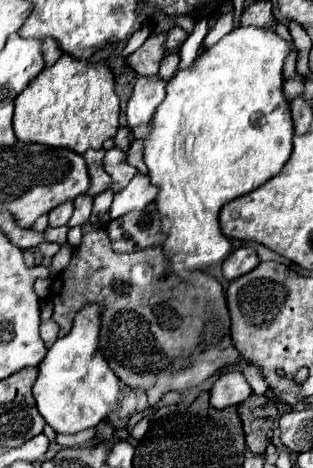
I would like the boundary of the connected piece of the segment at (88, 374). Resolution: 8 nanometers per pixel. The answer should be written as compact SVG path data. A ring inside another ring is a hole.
M88 306L78 314L74 330L54 342L38 370L34 400L38 412L56 434L78 434L86 428L96 428L120 402L120 382L98 354L98 306Z

